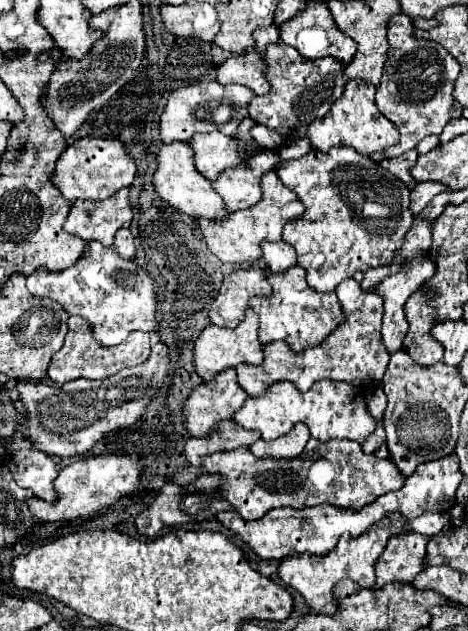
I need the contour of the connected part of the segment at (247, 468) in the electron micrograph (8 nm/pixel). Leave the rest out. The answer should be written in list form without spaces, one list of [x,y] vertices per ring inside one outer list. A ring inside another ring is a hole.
[[[310,439],[306,443],[302,455],[296,457],[296,459],[278,459],[278,457],[256,459],[246,447],[206,455],[206,457],[202,457],[200,467],[192,467],[192,465],[180,467],[172,475],[172,483],[184,485],[184,483],[196,479],[200,473],[218,473],[222,477],[222,481],[220,481],[222,499],[226,499],[246,521],[260,519],[260,515],[264,515],[266,511],[276,509],[276,507],[304,509],[304,507],[314,507],[314,505],[328,503],[328,505],[334,505],[334,507],[360,511],[364,505],[372,503],[376,497],[380,497],[380,495],[384,495],[388,491],[396,491],[396,489],[400,489],[404,485],[404,477],[400,475],[398,467],[390,459],[378,459],[376,455],[366,455],[362,451],[360,443],[356,443],[356,441],[340,441],[340,439],[332,439],[332,441]]]

